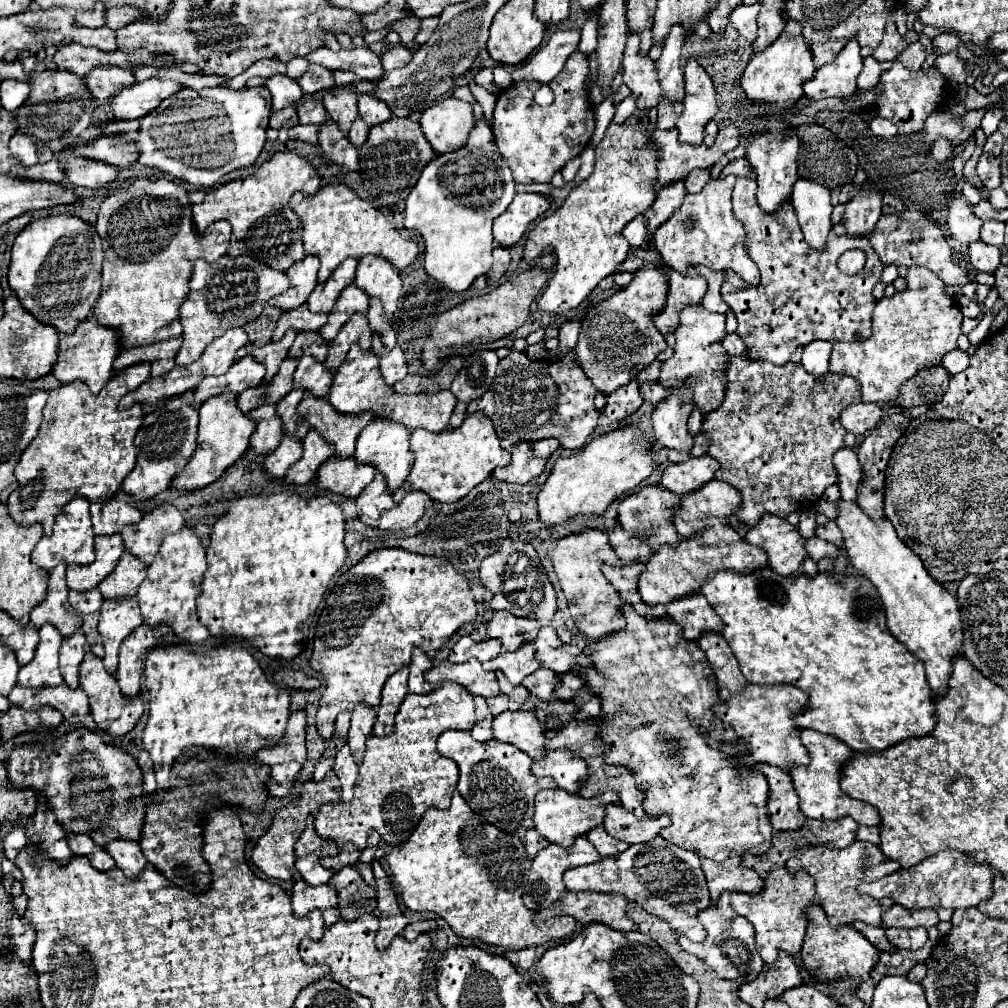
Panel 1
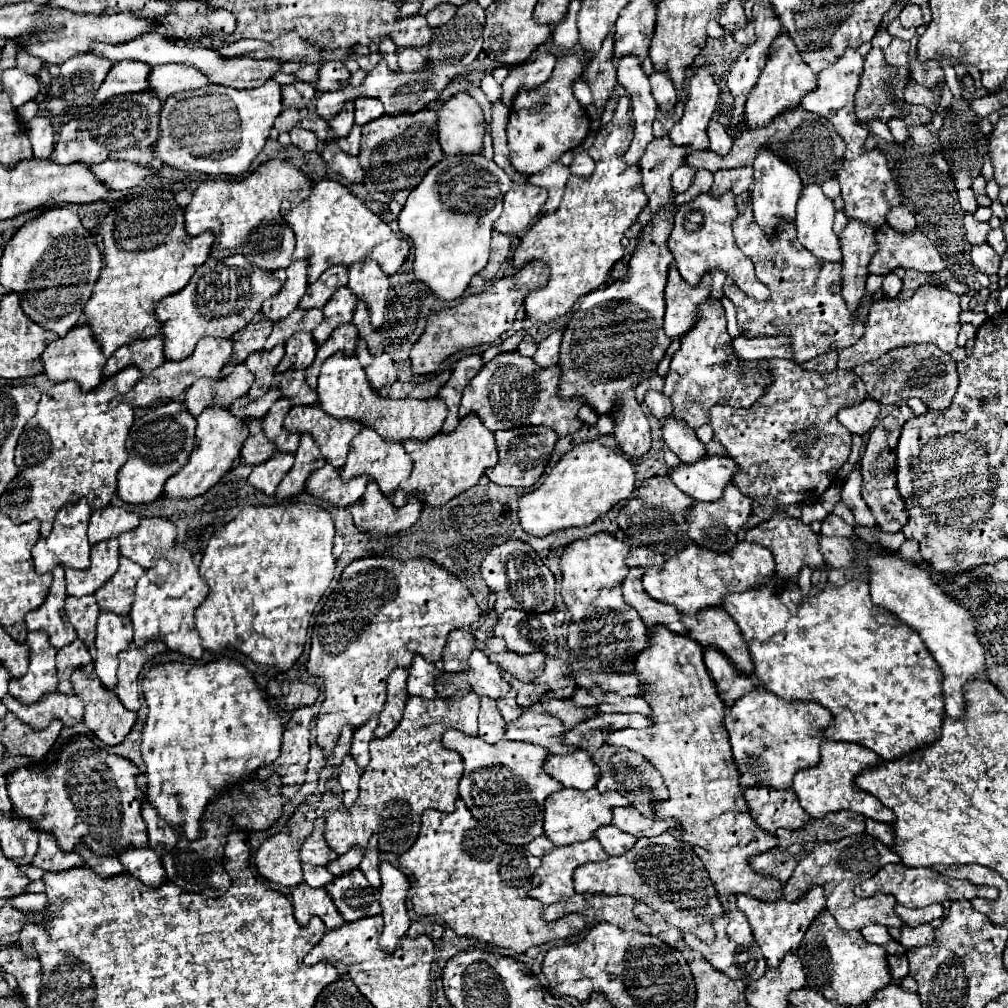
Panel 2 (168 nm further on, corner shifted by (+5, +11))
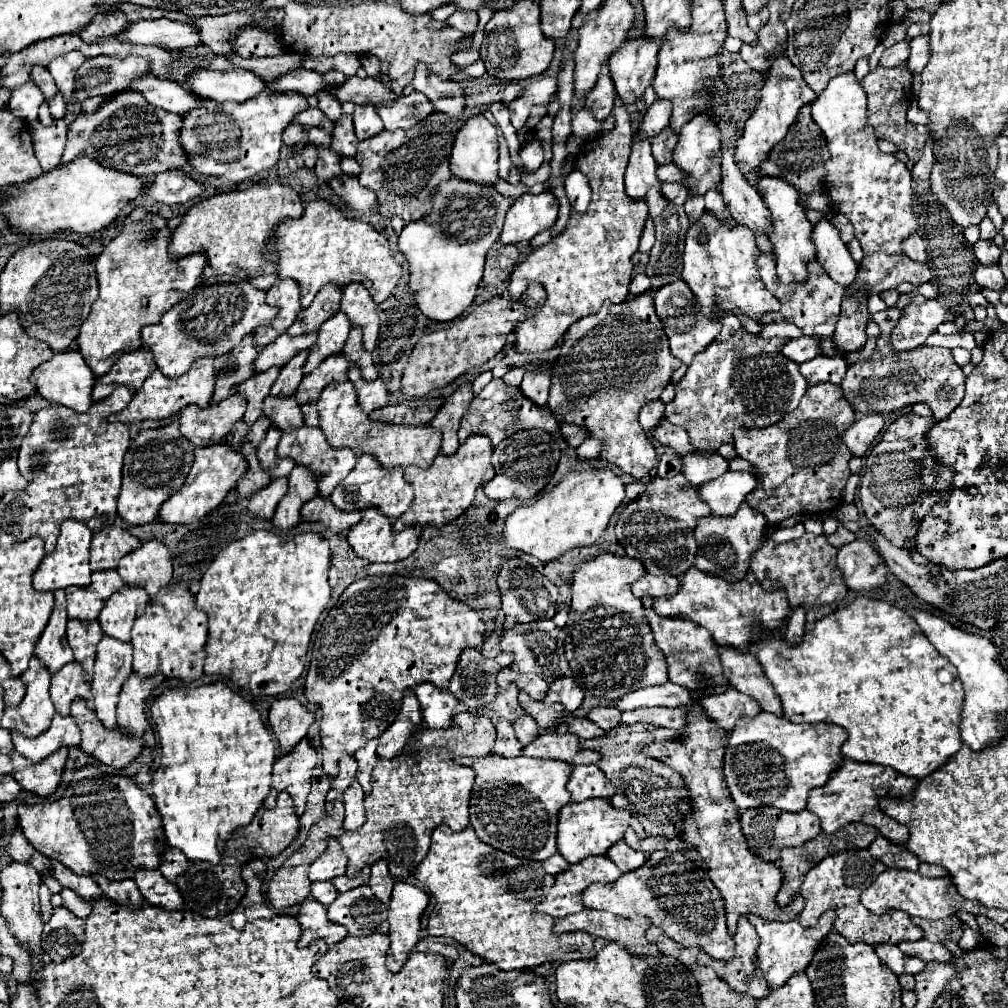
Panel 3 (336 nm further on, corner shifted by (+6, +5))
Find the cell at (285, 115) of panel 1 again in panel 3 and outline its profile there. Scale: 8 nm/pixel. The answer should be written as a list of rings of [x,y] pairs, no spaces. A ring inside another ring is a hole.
[[[292,122],[288,128],[286,128],[286,132],[282,132],[282,142],[284,142],[284,146],[294,146],[294,144],[300,144],[302,140],[304,140],[304,128],[300,126],[300,124],[296,124],[296,122]]]

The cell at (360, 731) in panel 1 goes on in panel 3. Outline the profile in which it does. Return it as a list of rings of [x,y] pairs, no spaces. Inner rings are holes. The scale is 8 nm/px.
[[[378,738],[366,742],[366,746],[362,746],[362,748],[354,754],[354,758],[356,758],[356,762],[358,762],[358,776],[356,776],[356,780],[360,782],[360,786],[362,786],[362,790],[364,790],[366,794],[372,790],[372,788],[370,788],[370,774],[372,774],[372,768],[374,768],[374,764],[376,764],[376,760],[378,760],[378,756],[376,756],[376,746],[378,746]]]

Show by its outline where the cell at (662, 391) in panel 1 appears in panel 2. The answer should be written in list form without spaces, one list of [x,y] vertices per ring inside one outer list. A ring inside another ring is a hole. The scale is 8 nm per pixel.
[[[649,390],[647,396],[645,396],[645,404],[647,404],[649,412],[651,412],[659,422],[663,422],[665,418],[669,418],[669,416],[673,414],[673,404],[671,404],[671,400],[669,400],[665,394],[661,394],[661,392]]]

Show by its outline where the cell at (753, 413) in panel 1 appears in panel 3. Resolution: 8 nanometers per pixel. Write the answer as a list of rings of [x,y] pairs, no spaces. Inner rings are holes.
[[[814,384],[806,388],[806,396],[802,396],[800,406],[786,414],[780,424],[772,424],[766,428],[736,428],[734,430],[734,450],[740,458],[748,460],[758,478],[758,488],[746,496],[746,502],[764,514],[768,524],[776,526],[780,520],[794,514],[820,514],[830,512],[840,502],[840,492],[846,486],[850,476],[848,460],[852,452],[846,448],[842,440],[842,432],[856,420],[856,412],[850,402],[842,396],[842,388],[836,384]]]

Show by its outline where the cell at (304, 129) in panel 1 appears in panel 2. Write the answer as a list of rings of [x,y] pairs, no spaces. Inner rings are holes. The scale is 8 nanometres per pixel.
[[[295,126],[295,130],[291,130],[291,142],[303,152],[313,152],[317,148],[317,136],[309,130],[303,130],[301,126]]]

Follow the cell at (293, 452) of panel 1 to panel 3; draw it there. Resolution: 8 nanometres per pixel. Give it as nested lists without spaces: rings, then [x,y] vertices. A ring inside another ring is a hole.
[[[286,478],[272,480],[268,486],[260,488],[258,492],[254,492],[254,496],[250,496],[250,500],[248,500],[250,512],[254,516],[260,516],[260,518],[270,520],[274,516],[276,504],[286,494],[286,490],[288,490],[288,480]]]

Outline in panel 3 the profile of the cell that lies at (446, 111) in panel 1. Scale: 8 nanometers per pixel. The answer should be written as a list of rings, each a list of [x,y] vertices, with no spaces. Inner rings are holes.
[[[476,114],[464,122],[464,126],[456,132],[452,154],[450,154],[450,170],[452,176],[462,180],[472,180],[480,184],[496,184],[498,180],[498,136],[496,128],[482,116]]]

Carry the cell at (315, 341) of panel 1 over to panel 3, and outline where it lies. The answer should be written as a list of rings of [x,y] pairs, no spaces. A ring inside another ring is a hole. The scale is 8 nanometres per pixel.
[[[306,350],[306,352],[298,352],[298,356],[294,356],[294,358],[290,360],[290,364],[282,366],[282,372],[280,372],[278,380],[274,382],[274,386],[272,386],[272,390],[270,390],[272,396],[290,396],[290,394],[296,392],[298,384],[300,384],[302,378],[304,378],[302,368],[304,368],[304,364],[306,364],[306,358],[308,358],[308,350]]]

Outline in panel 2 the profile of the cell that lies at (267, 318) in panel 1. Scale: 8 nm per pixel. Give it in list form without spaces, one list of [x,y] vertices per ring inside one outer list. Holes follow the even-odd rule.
[[[255,314],[255,318],[243,330],[239,330],[239,334],[233,336],[233,354],[231,354],[229,364],[231,366],[243,364],[247,356],[261,352],[265,346],[265,340],[271,334],[271,328],[273,324],[267,322],[263,314]]]

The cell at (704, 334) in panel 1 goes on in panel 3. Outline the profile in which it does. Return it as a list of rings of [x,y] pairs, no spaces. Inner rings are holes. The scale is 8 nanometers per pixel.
[[[726,312],[726,316],[722,316],[722,332],[718,334],[718,340],[694,356],[684,378],[676,384],[676,396],[666,404],[666,418],[676,426],[686,428],[690,444],[698,450],[718,450],[722,444],[732,444],[732,432],[736,428],[764,428],[776,424],[784,414],[792,412],[800,404],[808,386],[806,378],[798,372],[798,364],[780,354],[786,340],[788,338],[760,340],[746,332],[732,312]]]

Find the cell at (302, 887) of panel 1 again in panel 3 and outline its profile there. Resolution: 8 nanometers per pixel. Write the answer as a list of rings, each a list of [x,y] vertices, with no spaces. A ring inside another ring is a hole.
[[[308,896],[300,904],[300,912],[298,912],[296,918],[298,918],[300,928],[302,928],[302,934],[300,934],[300,940],[298,940],[300,948],[308,946],[314,938],[324,938],[326,944],[332,946],[332,944],[340,942],[344,936],[348,936],[346,928],[332,924],[326,918],[326,906],[320,904],[318,900],[314,900],[312,896]]]

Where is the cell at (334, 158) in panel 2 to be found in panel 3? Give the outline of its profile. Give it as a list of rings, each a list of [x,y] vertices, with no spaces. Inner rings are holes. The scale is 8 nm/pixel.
[[[342,174],[342,176],[336,176],[332,178],[330,182],[330,188],[344,198],[344,202],[354,208],[354,210],[362,210],[362,212],[368,212],[368,210],[376,210],[378,208],[378,202],[376,202],[376,194],[370,192],[368,188],[360,186],[358,178],[356,176],[348,176],[348,174]]]

